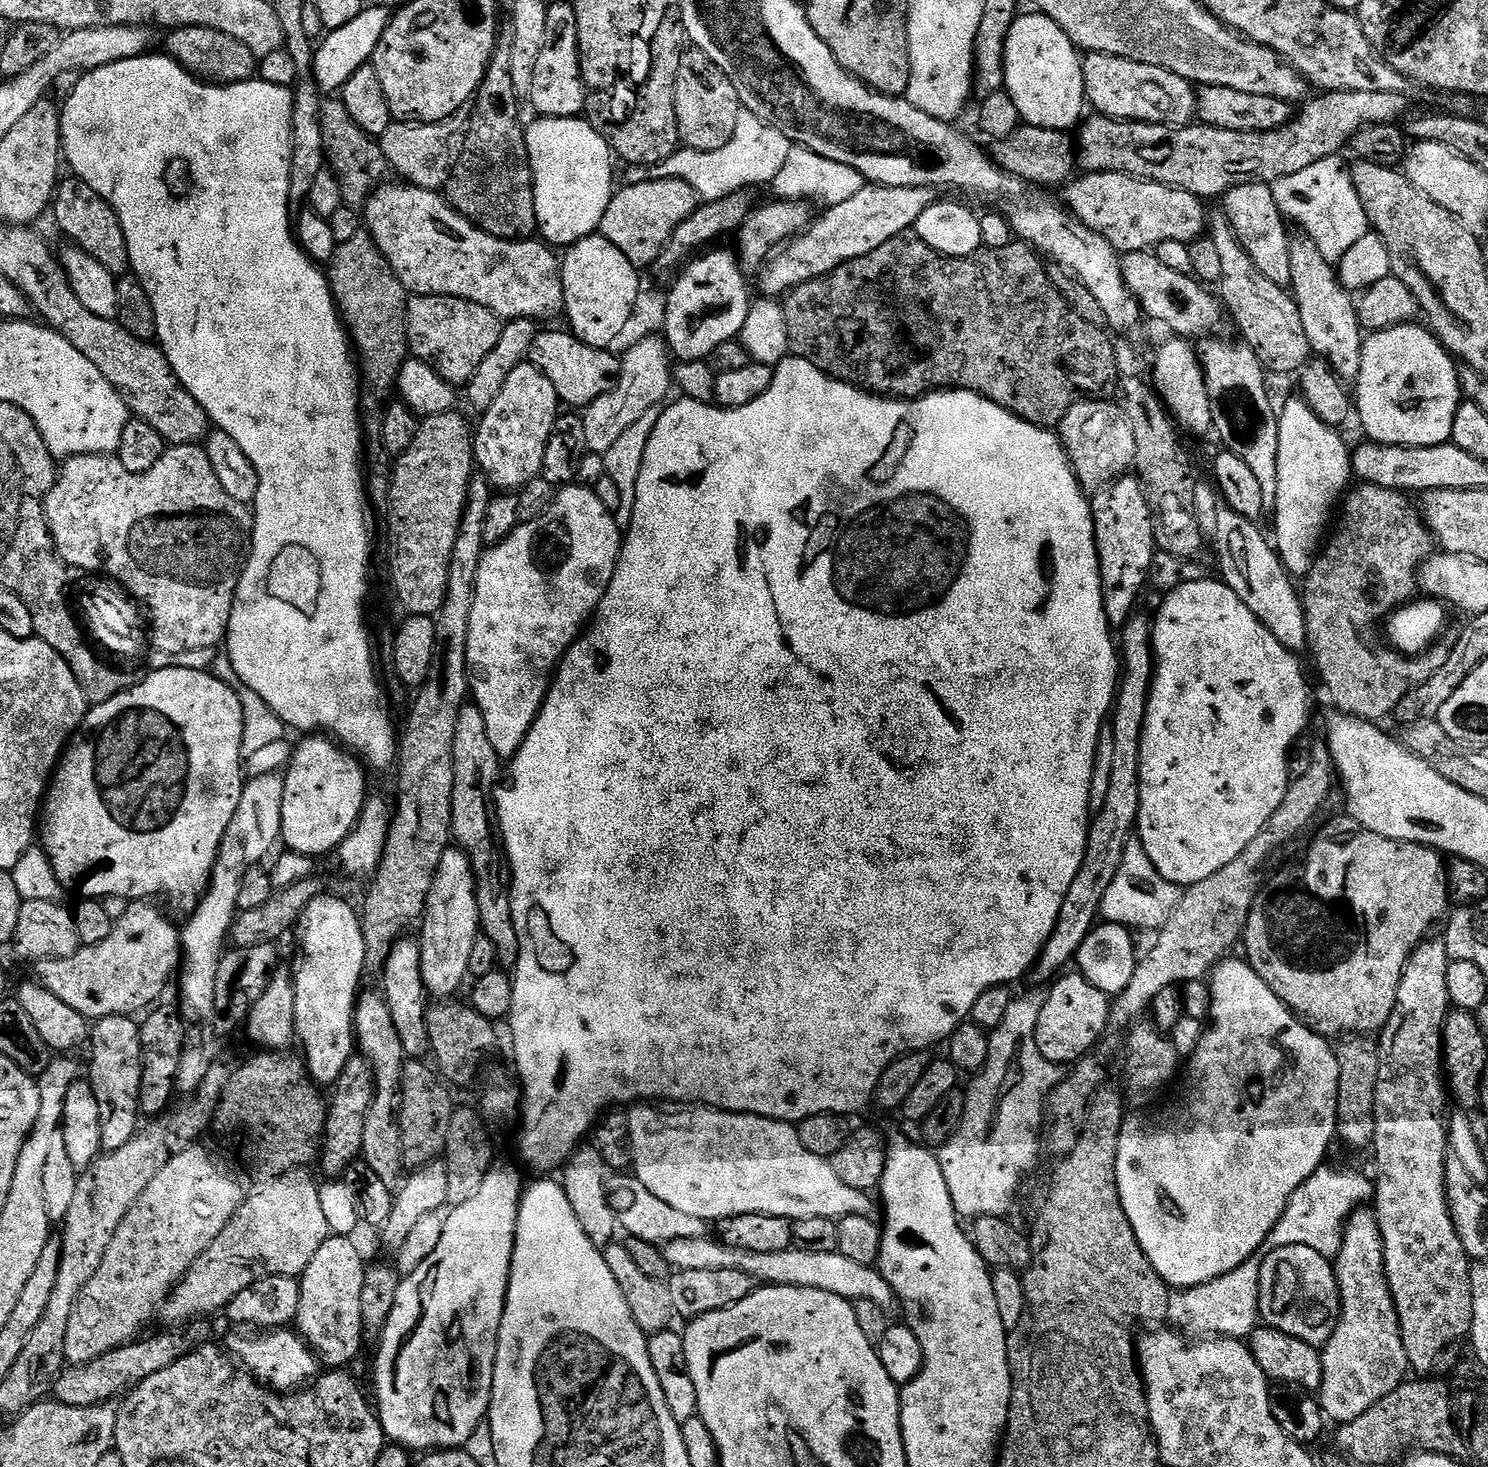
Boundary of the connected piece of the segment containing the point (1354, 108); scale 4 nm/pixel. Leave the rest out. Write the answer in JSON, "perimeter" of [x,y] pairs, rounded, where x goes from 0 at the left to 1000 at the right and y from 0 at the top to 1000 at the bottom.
{"perimeter":[[[913,61],[912,63],[890,63],[884,65],[886,65],[882,65],[876,72],[877,74],[874,76],[873,74],[869,78],[868,85],[853,90],[833,90],[810,86],[806,83],[802,84],[800,86],[771,85],[767,82],[749,82],[747,79],[734,78],[724,87],[724,91],[726,90],[724,109],[729,118],[756,117],[760,120],[765,120],[767,123],[775,123],[779,125],[785,125],[787,128],[794,128],[807,135],[813,135],[812,134],[820,135],[823,131],[835,125],[849,124],[854,127],[867,119],[872,119],[872,116],[878,116],[878,113],[883,113],[883,110],[888,110],[888,108],[903,104],[904,103],[903,101],[905,98],[907,100],[911,96],[911,92],[918,86],[938,85],[947,78],[947,66],[942,63]]]}

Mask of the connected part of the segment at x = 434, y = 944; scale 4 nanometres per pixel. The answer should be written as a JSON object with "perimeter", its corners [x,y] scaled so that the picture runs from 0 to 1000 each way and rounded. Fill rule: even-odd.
{"perimeter":[[[302,577],[300,579],[300,582],[297,585],[297,588],[294,592],[294,596],[292,599],[292,604],[290,609],[288,613],[288,620],[285,622],[284,628],[284,633],[285,633],[285,638],[282,641],[282,647],[284,648],[284,664],[285,665],[285,671],[288,675],[288,677],[293,680],[304,680],[306,676],[312,671],[312,667],[315,667],[316,663],[315,659],[316,658],[316,650],[319,650],[319,645],[324,635],[324,631],[323,628],[323,611],[321,610],[321,599],[320,598],[320,592],[317,590],[317,584],[308,577]]]}

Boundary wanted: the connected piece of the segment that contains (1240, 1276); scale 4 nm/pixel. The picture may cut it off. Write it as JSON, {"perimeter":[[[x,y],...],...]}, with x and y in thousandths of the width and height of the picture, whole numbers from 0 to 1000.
{"perimeter":[[[842,858],[835,863],[832,863],[827,868],[821,868],[813,874],[806,875],[804,878],[796,878],[787,881],[784,891],[788,894],[788,900],[794,909],[802,908],[804,912],[825,912],[836,913],[841,911],[841,907],[847,902],[847,896],[847,863],[847,860]]]}

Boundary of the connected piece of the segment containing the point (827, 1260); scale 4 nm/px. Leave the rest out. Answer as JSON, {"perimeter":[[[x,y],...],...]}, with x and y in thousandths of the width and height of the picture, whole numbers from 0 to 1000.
{"perimeter":[[[476,843],[472,845],[454,845],[446,849],[445,855],[450,862],[457,866],[460,866],[495,866],[504,868],[512,875],[524,876],[526,877],[544,877],[547,879],[557,880],[565,883],[572,888],[584,886],[591,889],[599,890],[601,886],[599,878],[587,862],[573,860],[568,855],[560,853],[542,853],[532,851],[528,853],[518,854],[517,853],[497,852],[495,850],[488,850],[483,845]]]}

